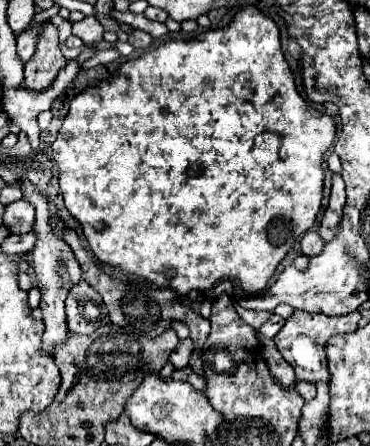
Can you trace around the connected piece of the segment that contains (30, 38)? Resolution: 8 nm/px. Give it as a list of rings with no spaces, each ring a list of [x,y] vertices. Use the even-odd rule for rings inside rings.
[[[34,27],[32,31],[18,35],[18,39],[16,39],[16,41],[18,41],[18,43],[16,43],[16,51],[18,51],[18,57],[20,57],[20,61],[22,61],[22,63],[26,63],[26,61],[34,55],[38,29],[40,29],[40,27]]]

